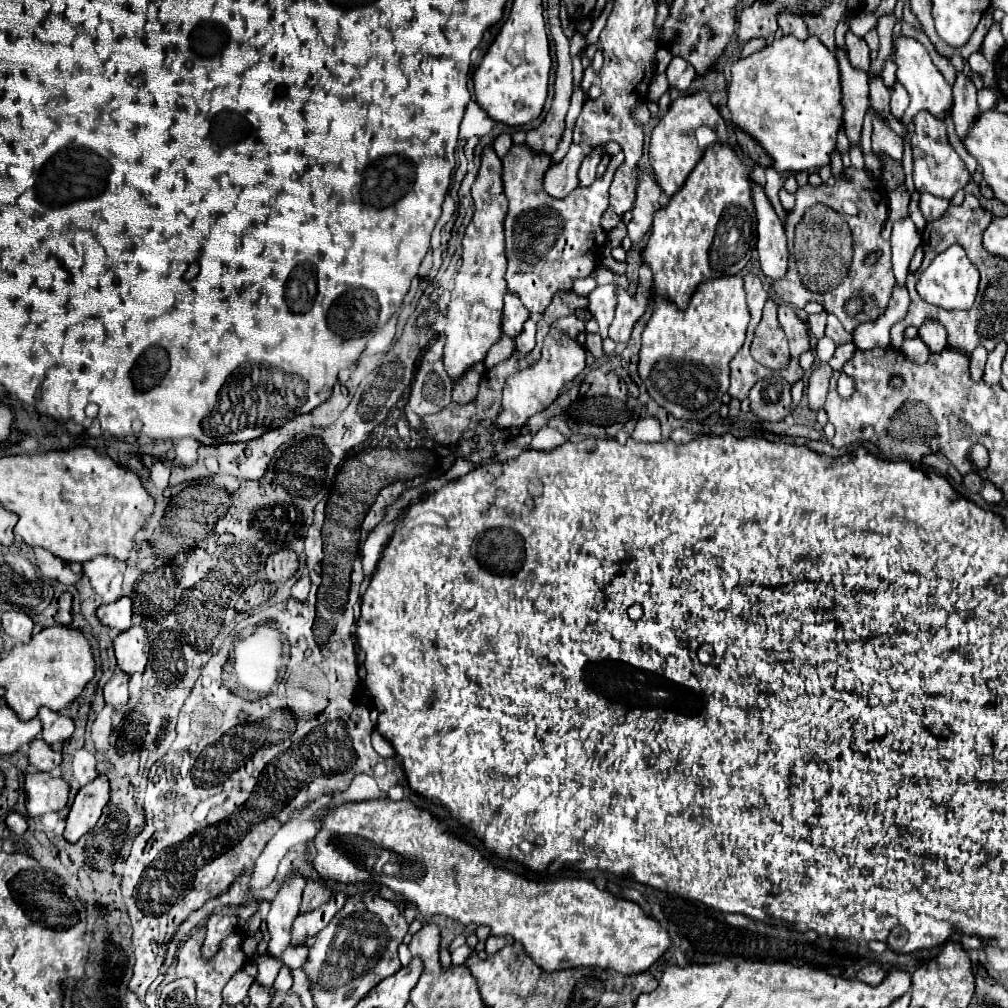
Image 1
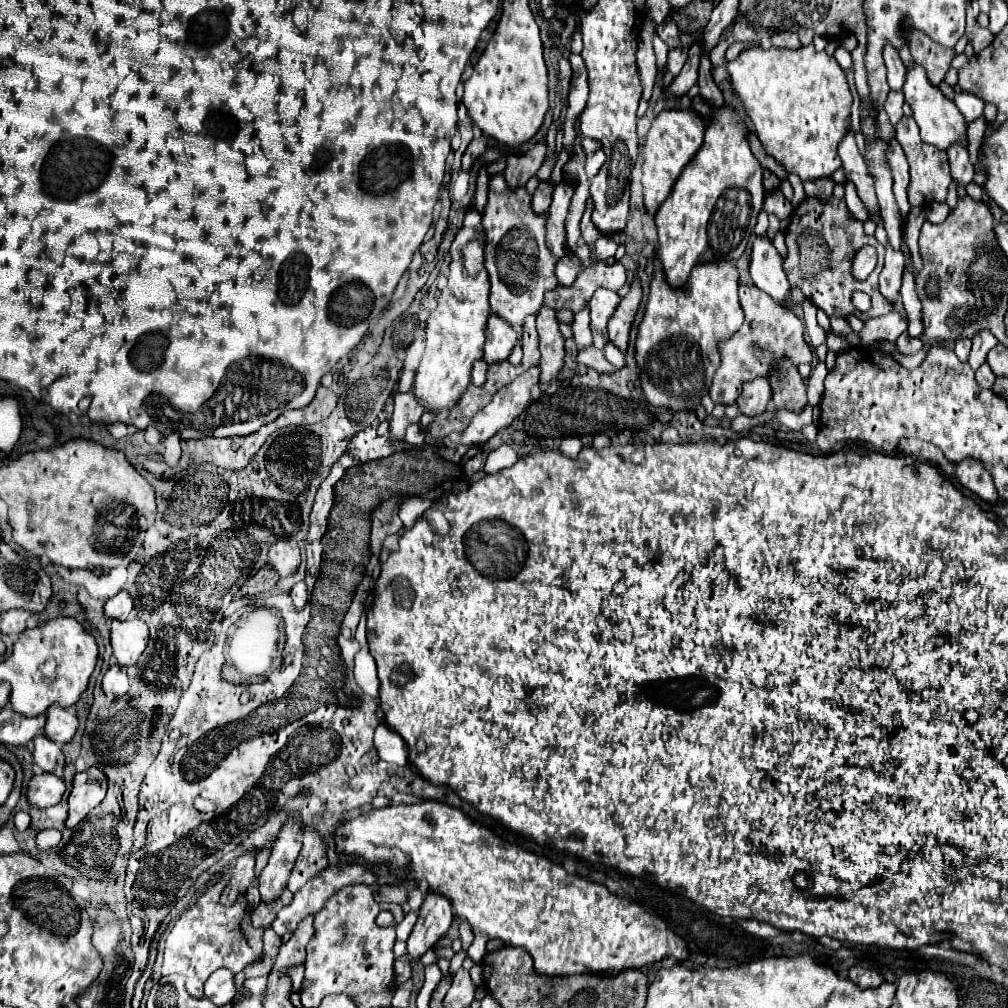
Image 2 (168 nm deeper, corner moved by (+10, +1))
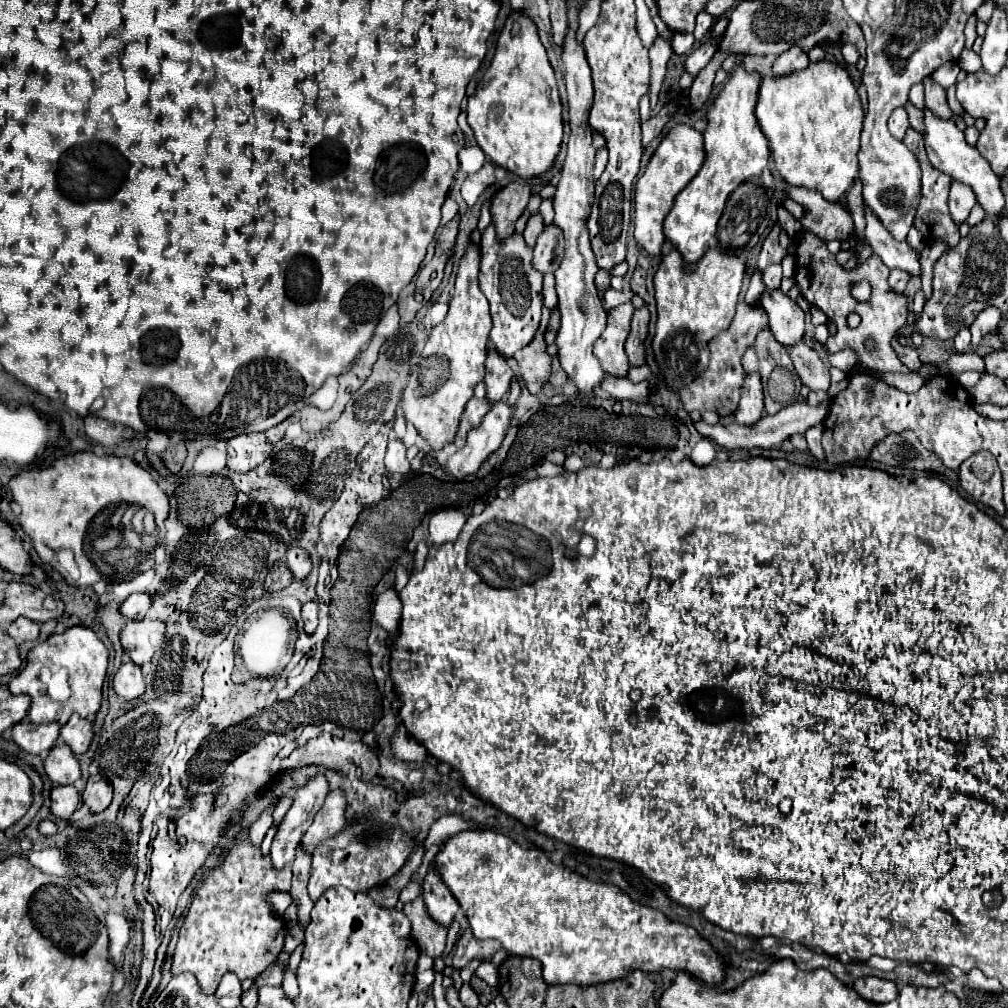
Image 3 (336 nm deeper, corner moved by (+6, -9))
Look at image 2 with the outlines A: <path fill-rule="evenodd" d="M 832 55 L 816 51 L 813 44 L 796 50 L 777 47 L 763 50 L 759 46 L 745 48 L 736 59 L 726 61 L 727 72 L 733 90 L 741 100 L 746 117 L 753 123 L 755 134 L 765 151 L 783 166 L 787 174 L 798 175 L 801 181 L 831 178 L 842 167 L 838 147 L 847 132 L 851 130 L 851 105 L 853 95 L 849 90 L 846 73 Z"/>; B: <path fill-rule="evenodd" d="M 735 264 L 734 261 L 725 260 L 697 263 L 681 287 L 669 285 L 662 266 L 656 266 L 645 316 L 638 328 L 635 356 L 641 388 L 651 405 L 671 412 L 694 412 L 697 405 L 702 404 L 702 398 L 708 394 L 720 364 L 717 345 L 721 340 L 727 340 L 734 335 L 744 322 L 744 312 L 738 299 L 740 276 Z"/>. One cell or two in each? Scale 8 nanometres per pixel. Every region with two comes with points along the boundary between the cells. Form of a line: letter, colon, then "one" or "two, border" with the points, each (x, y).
A: one
B: one

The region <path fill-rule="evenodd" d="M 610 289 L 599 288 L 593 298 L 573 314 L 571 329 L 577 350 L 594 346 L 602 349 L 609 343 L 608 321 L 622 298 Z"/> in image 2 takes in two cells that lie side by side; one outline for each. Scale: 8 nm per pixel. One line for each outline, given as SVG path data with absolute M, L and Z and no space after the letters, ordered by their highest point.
M599 288L587 303L590 310L593 346L596 349L603 350L605 344L609 343L608 321L622 301L617 294L610 289Z
M586 303L579 312L573 314L573 321L570 324L573 331L573 342L575 342L577 350L584 350L586 347L593 346L590 321L590 310Z

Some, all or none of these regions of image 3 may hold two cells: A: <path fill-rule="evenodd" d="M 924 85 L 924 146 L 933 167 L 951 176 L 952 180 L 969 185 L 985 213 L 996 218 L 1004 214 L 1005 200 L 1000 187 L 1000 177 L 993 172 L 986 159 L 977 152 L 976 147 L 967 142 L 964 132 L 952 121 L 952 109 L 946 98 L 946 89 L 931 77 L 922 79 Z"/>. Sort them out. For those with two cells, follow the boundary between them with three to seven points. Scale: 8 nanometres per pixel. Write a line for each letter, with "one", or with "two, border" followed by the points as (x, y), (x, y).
A: two, border (924, 108), (929, 108), (943, 118), (950, 118)

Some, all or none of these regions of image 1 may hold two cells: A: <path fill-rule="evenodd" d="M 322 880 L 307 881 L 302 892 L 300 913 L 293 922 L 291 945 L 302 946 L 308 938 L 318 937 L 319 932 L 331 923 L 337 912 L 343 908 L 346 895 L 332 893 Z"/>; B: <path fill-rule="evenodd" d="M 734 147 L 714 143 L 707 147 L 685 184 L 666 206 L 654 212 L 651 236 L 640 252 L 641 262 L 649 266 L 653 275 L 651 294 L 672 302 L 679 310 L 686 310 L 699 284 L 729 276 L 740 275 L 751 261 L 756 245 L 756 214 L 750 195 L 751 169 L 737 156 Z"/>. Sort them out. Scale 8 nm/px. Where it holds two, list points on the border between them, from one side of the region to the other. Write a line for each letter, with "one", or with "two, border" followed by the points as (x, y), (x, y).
A: two, border (332, 893), (326, 902), (320, 904), (315, 909), (300, 913)
B: one

